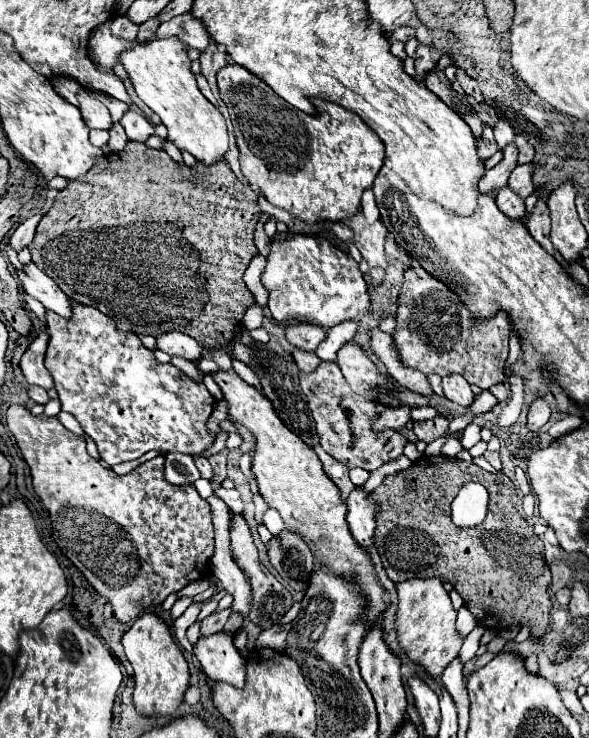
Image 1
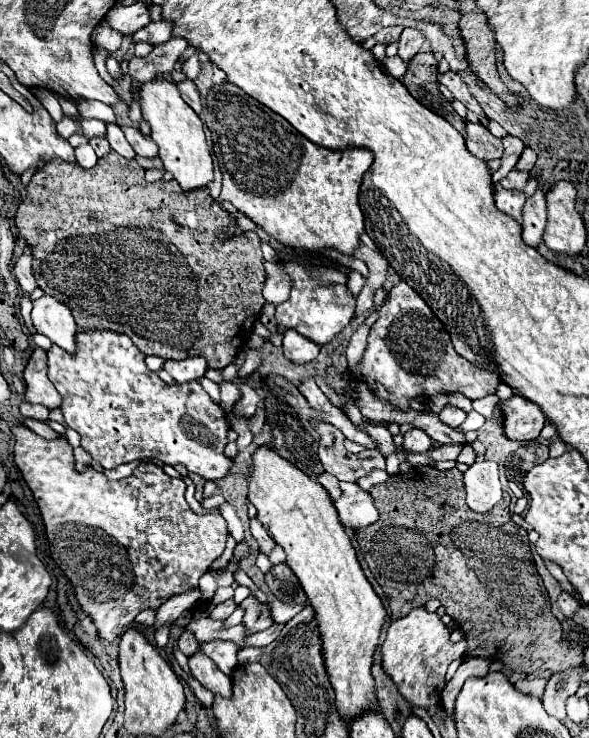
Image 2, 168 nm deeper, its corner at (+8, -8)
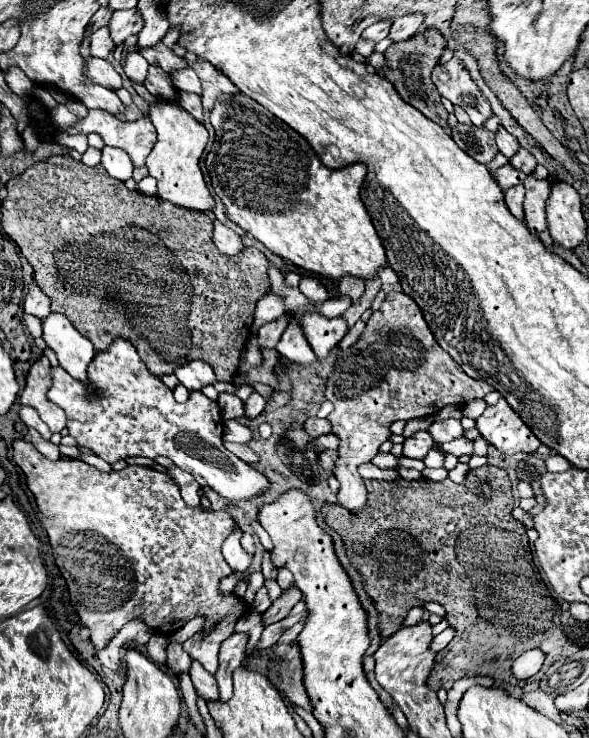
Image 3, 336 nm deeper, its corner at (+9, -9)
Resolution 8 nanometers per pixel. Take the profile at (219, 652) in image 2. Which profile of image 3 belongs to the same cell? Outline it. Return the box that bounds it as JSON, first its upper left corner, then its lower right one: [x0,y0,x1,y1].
[12,440,248,674]

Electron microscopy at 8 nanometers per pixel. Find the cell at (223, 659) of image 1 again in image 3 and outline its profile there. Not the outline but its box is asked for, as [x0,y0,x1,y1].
[190,660,218,702]

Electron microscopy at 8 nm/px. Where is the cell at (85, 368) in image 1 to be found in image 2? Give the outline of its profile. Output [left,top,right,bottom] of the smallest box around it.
[49,331,231,481]

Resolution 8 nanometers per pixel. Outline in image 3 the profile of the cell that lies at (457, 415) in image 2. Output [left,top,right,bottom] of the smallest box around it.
[428,418,464,444]

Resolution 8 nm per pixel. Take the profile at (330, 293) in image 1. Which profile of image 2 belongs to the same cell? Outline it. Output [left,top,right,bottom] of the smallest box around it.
[275,261,355,345]

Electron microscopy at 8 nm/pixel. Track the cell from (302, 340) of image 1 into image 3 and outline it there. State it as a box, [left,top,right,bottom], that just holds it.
[276,318,316,364]

